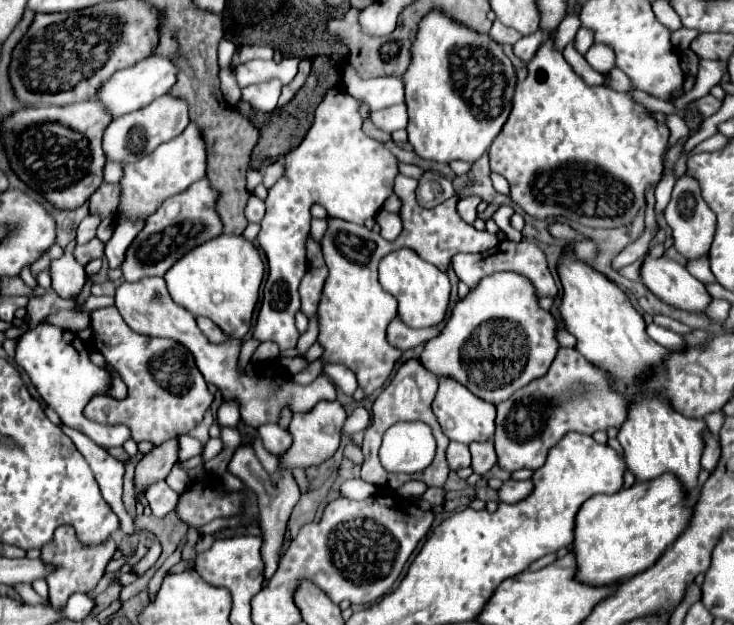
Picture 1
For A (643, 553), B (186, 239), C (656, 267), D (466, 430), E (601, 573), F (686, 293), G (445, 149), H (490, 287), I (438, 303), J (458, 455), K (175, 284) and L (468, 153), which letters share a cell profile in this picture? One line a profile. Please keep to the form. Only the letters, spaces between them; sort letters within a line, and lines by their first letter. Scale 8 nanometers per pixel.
A E
B
C F
D
G L
H
I
J
K

